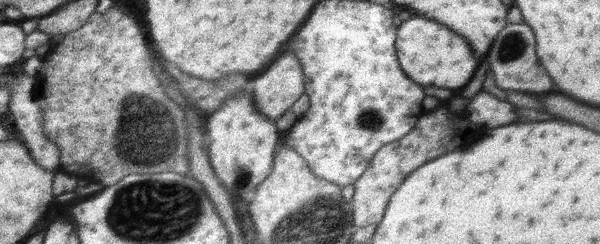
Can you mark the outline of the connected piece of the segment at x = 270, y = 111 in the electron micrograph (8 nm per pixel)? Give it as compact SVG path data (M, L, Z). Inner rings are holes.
M289 50L272 62L250 81L250 94L259 112L276 121L305 92L305 81L300 60Z

